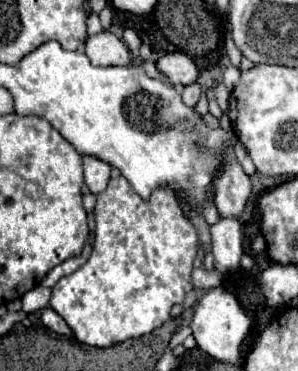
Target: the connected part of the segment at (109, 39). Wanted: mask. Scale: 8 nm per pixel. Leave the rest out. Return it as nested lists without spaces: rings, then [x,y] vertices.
[[[99,32],[85,42],[85,54],[93,66],[129,66],[129,48],[111,32]]]

